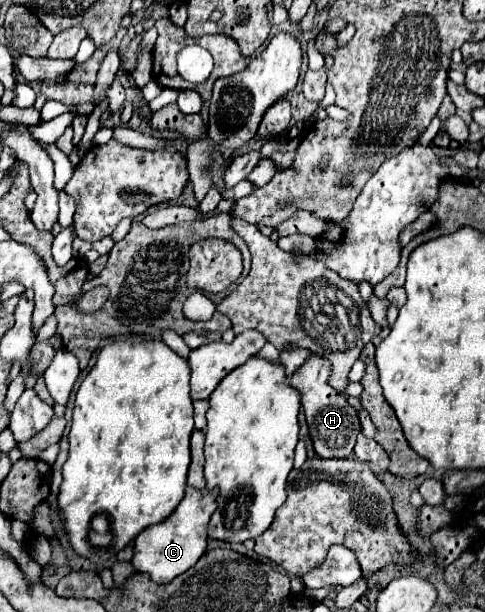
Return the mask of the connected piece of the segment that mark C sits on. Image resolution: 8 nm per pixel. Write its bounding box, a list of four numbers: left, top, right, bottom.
[133,487,219,583]

